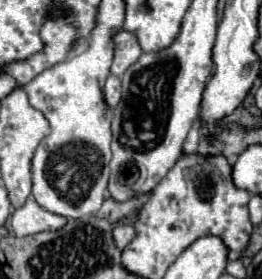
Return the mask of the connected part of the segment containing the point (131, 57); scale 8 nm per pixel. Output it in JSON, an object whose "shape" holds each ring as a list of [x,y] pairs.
{"shape":[[[124,28],[116,30],[112,40],[114,40],[114,62],[112,62],[110,72],[116,76],[122,76],[140,58],[142,48],[138,44],[136,34],[132,34]]]}

